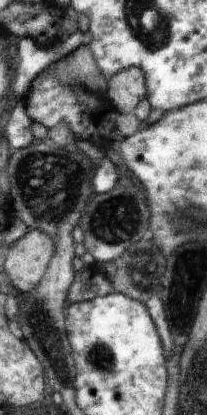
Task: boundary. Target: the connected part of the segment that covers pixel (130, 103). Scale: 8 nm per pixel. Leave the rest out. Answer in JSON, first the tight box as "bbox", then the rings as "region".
{"bbox":[105,67,148,113],"region":[[[140,67],[119,70],[107,79],[105,96],[118,112],[132,113],[138,102],[147,96],[148,77]]]}

